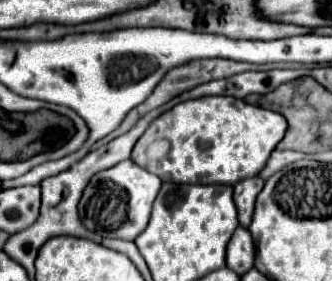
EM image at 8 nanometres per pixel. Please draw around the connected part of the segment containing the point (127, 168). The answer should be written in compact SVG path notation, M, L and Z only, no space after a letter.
M127 159L117 163L111 169L99 171L89 185L83 191L83 197L79 201L79 217L81 223L99 237L111 237L111 239L123 239L123 241L135 241L137 235L141 235L147 227L151 205L159 193L161 179L143 167L139 167L135 161Z

